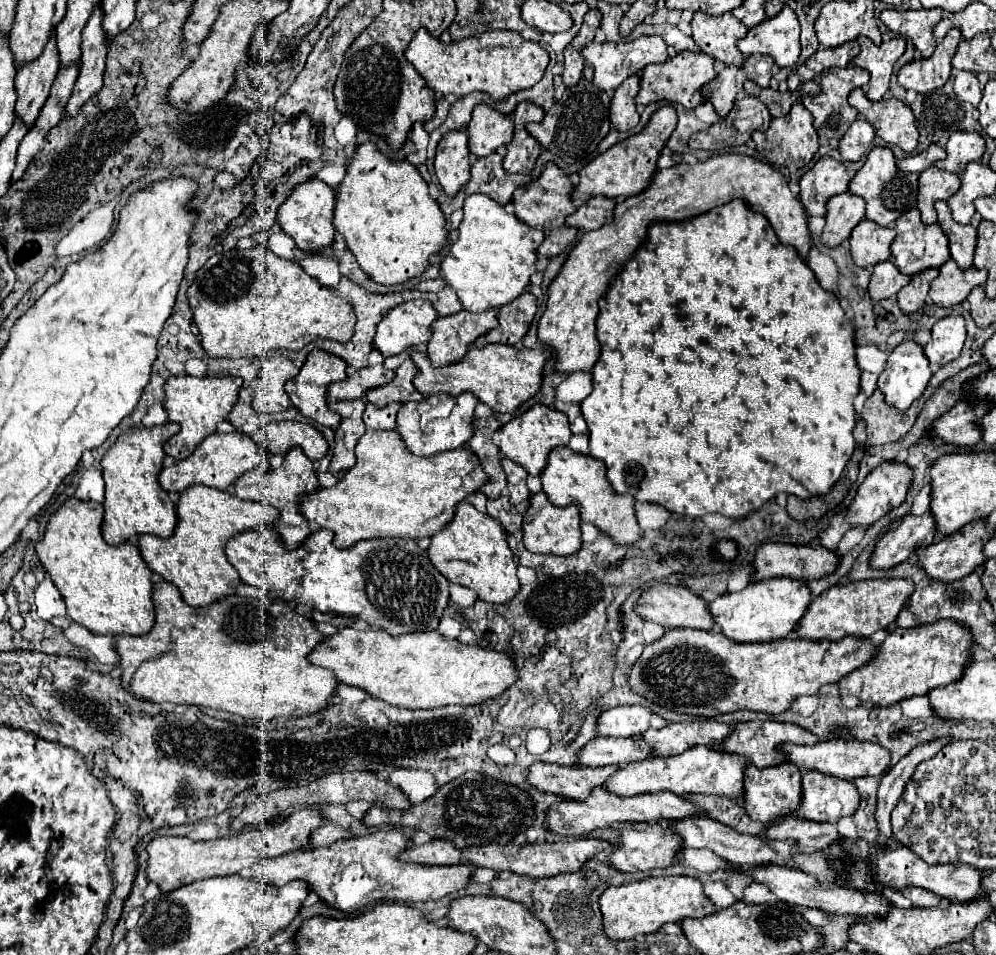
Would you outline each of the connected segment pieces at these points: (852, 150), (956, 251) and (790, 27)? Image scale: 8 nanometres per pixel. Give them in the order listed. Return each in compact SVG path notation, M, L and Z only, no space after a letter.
M858 119L850 125L846 135L840 139L840 155L844 161L860 161L874 141L874 127L866 119Z
M946 201L936 203L938 223L946 237L950 239L950 255L958 263L960 269L970 269L974 263L976 249L976 229L972 225L960 225L952 219L950 207Z
M784 5L784 9L776 17L764 19L758 27L752 27L748 31L748 35L738 41L738 49L746 57L750 57L754 53L770 55L770 57L774 57L778 67L792 67L792 65L796 65L796 61L800 57L800 23L796 19L796 13L788 5Z

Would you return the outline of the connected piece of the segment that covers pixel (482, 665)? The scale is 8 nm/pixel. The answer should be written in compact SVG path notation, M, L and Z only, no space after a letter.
M346 627L324 637L308 655L308 661L332 669L338 683L358 687L376 699L406 709L476 705L490 697L498 697L516 681L514 663L508 655L478 645L464 645L436 631L392 637L382 629L358 631Z

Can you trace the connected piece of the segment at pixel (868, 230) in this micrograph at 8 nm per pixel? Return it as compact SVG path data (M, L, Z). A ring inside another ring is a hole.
M862 219L850 235L850 253L856 265L868 267L890 259L890 245L896 233L892 227L880 227L870 219Z

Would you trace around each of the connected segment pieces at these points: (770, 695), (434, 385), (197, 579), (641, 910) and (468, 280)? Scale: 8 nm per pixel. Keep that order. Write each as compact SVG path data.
M668 629L660 639L648 643L644 653L628 675L628 685L636 695L662 705L674 713L686 713L696 717L714 717L738 709L784 713L790 703L802 695L816 695L822 685L836 683L842 675L868 663L874 655L874 647L866 639L846 637L842 641L804 641L804 639L776 639L766 643L734 643L722 633L696 631L696 629Z
M490 343L482 349L470 345L468 353L450 365L434 367L432 361L428 361L428 353L418 351L418 347L408 349L408 355L420 369L416 375L416 389L424 395L460 395L462 391L474 393L482 403L486 403L496 413L512 413L516 411L524 401L528 401L538 389L542 381L542 367L546 359L550 357L548 351L540 349L526 349L526 347L512 347L504 343Z
M192 485L180 493L180 501L176 505L178 523L172 537L156 537L156 535L140 535L138 549L144 563L160 573L166 581L174 583L182 593L182 599L192 607L206 607L214 603L214 599L232 595L240 577L236 569L226 561L224 545L226 541L246 529L256 529L262 525L272 525L278 517L278 511L272 505L264 505L258 501L242 501L230 491L220 491L206 485Z
M646 877L630 885L610 887L600 897L602 925L608 939L632 939L634 935L648 935L658 931L666 923L682 921L686 917L706 917L714 911L714 905L702 891L702 883L696 877Z
M470 195L463 207L463 219L458 227L458 239L450 245L450 251L440 263L440 273L450 289L456 291L462 307L472 313L480 313L486 309L498 309L510 301L514 301L524 287L530 283L530 275L536 273L536 247L542 243L544 233L538 229L532 229L524 221L520 221L516 215L510 215L504 211L502 205L498 205L494 199L486 195Z

